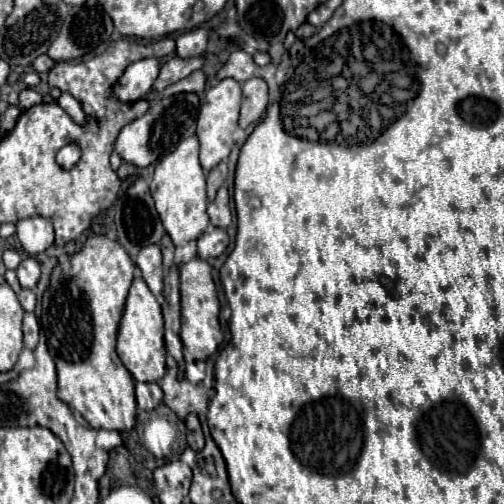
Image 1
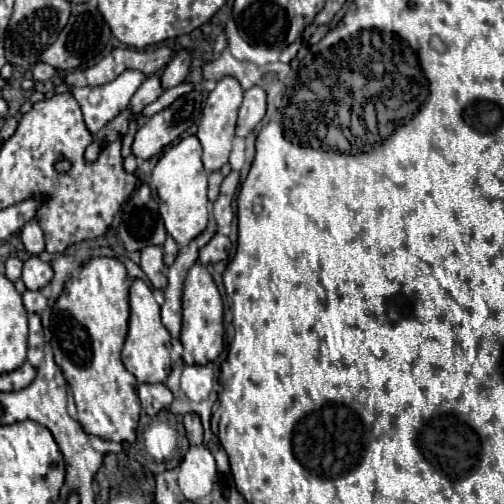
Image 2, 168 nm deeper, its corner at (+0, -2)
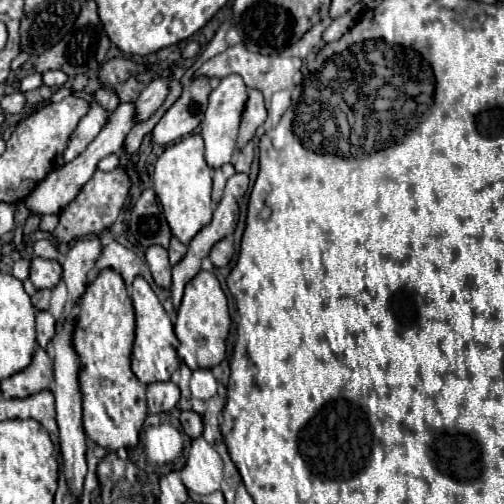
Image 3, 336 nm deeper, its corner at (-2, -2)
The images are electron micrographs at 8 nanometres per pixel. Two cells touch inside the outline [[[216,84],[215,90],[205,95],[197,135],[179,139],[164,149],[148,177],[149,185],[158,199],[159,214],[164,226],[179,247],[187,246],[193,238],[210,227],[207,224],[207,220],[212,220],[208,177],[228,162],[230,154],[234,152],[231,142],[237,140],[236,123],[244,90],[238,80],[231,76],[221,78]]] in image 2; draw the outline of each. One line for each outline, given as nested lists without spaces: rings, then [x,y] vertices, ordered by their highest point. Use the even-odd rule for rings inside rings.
[[[225,76],[216,81],[216,88],[205,95],[204,105],[202,107],[202,116],[198,121],[197,138],[199,138],[202,147],[202,161],[206,171],[212,173],[228,162],[230,154],[234,152],[231,149],[231,142],[236,142],[236,123],[238,112],[244,98],[244,90],[238,80],[231,76]]]
[[[190,135],[174,142],[164,149],[157,164],[148,177],[157,199],[159,214],[167,229],[168,235],[177,242],[179,247],[187,246],[193,238],[210,227],[211,203],[208,199],[209,171],[203,166],[202,147],[197,135]]]

